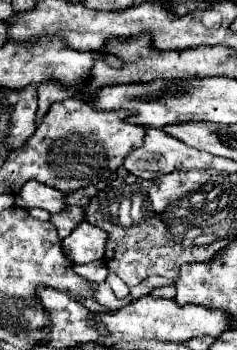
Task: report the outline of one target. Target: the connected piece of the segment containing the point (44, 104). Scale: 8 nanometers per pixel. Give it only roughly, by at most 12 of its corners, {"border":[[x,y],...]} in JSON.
{"border":[[44,83],[38,89],[36,125],[52,103],[64,97],[78,97],[78,91],[60,89],[56,83]]}

